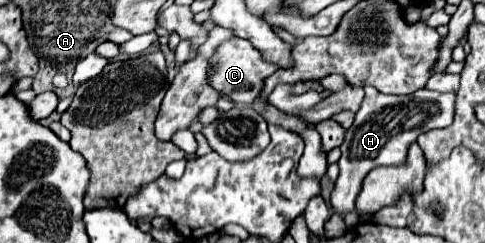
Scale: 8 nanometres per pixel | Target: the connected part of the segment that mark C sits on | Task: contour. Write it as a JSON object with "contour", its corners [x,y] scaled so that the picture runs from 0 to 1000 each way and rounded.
{"contour":[[[478,156],[470,173],[458,173],[445,214],[441,239],[433,239],[433,354],[454,379],[458,395],[470,395],[474,412],[482,412],[482,428],[499,428],[499,436],[515,436],[540,379],[540,346],[544,329],[569,288],[573,272],[544,255],[536,239],[536,222],[520,198],[520,181],[511,165],[499,156]]]}

